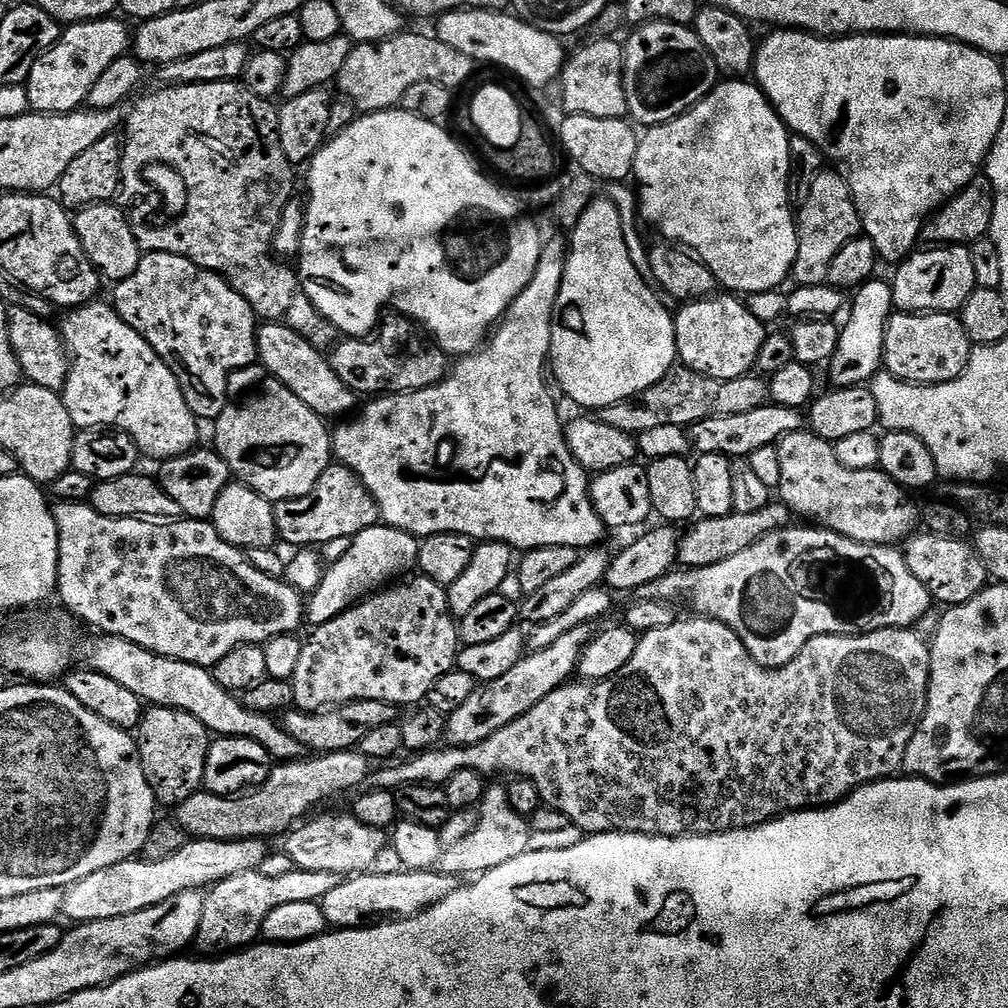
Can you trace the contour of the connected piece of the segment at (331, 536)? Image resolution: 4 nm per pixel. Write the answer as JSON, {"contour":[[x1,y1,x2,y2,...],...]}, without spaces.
{"contour":[[333,462,322,478,318,478,310,494,297,500,281,500,275,505,274,522,281,541,293,544,296,550,312,550,339,539,352,539,362,530,377,527,381,523,380,507,355,472,342,463]]}

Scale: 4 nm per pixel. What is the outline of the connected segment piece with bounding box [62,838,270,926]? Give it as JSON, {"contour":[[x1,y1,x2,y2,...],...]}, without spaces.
{"contour":[[189,839,170,858,123,860,106,870,94,870,86,878,64,892,63,919,73,920,73,925,97,924,116,918,126,918,147,908,158,906,182,894,199,892,240,874,259,870,270,855,269,841,259,840,197,840]]}

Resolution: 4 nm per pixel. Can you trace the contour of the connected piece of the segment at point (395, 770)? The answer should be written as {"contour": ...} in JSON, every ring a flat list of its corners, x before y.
{"contour":[[695,618,696,620,677,619,676,623,666,626,662,630,650,630,643,633,636,641,636,649,634,650,634,658,630,658,630,662,626,662,626,666,622,666,622,670,617,676,612,676,608,680,601,680,596,683,592,682,569,682,563,684,558,690,554,690,550,694,546,694,546,698,542,698,542,702,538,702,538,706,534,706,534,710,530,710,522,718,518,718,514,722,510,722,510,726,502,726,502,730,498,730,494,734,490,734,490,738,486,738,482,742,472,744,468,748,454,748,451,746,438,746,433,750,421,752,411,757,409,764,396,764,384,766,380,773,376,776,375,787,380,790,397,790,403,784,437,784,443,786,448,783,450,778,454,778,454,774,459,772,476,772,479,776,491,778,499,772,509,772,512,778,523,778,530,780,538,790,541,801,551,811,561,812,564,817,573,825,577,824,581,828,581,833,595,834,598,832,637,832,639,836,712,836,715,832,731,832,733,828,757,828,760,824,765,824,778,816,787,816,790,812,803,812,813,808,823,808,839,804,849,792,855,792,856,789,864,787,865,784,874,784,878,780,887,780,895,777,897,773,903,769,904,755,906,754,906,746,910,746,910,738,914,738,916,728,920,724,921,718,924,717,926,710,926,702,928,701,928,679,930,678,930,658,932,653,926,640,916,633,916,630,907,628,887,628,886,630,878,630,871,632,865,636,819,636,810,642,806,642,806,646,802,646,799,654,791,660,784,668,763,668,761,664,754,659,746,650,746,646,738,638,738,634,734,634,734,630,730,630,728,626,717,620,707,618]]}

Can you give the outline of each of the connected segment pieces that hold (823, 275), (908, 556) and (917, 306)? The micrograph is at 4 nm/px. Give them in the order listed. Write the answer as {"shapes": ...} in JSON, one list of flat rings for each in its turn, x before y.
{"shapes":[[[822,170,807,187,810,198,806,198,806,206,802,206,796,216,798,254,791,275,791,279,802,288,827,284,830,262,834,262,838,250,857,239,862,232,852,191,839,172]],[[916,534,903,545,902,557,908,564,910,574,926,586,937,605,955,606,966,604,983,588,989,587,990,577,980,555,971,543,963,540,947,540,931,534]],[[932,246,928,252,916,250,899,261,896,277,890,280,892,302,900,314,923,314,925,312,959,313,976,291,974,262,970,262,970,251,964,246]]]}

